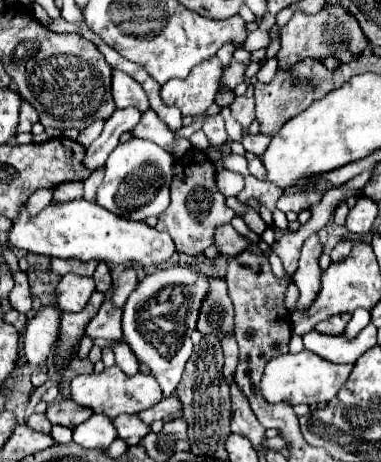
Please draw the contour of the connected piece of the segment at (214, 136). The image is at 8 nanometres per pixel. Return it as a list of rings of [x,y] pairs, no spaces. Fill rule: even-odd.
[[[207,119],[203,123],[203,131],[205,131],[209,143],[215,145],[215,147],[221,147],[227,141],[227,131],[225,131],[223,119]]]

